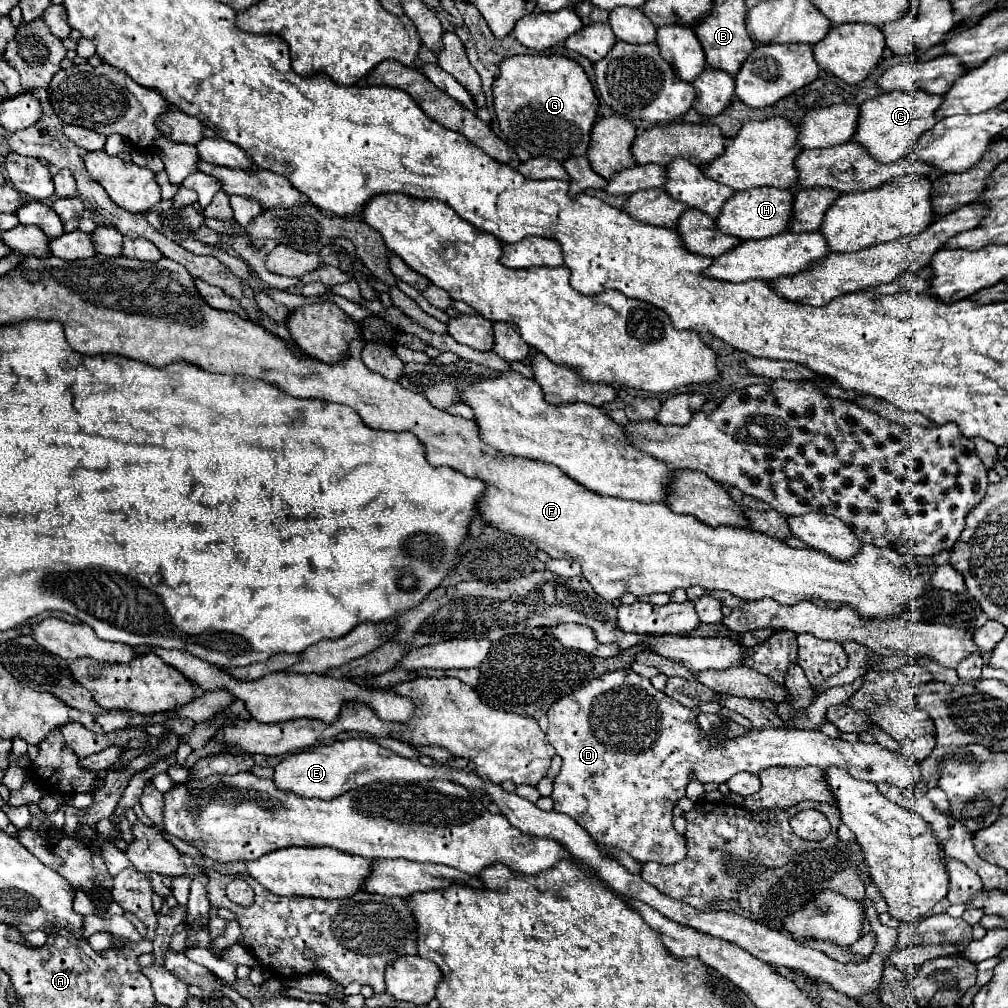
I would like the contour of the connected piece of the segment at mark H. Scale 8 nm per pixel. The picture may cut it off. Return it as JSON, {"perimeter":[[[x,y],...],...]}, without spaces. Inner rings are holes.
{"perimeter":[[[749,188],[743,192],[735,192],[721,208],[721,214],[715,218],[717,228],[723,234],[741,238],[741,240],[759,240],[767,236],[775,236],[785,232],[787,218],[791,218],[791,190],[781,188]]]}

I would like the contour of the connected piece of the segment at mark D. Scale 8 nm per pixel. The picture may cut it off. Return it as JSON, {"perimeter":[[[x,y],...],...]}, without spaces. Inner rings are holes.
{"perimeter":[[[609,670],[599,678],[591,680],[583,688],[563,696],[555,702],[549,712],[549,728],[547,740],[555,748],[555,754],[561,756],[563,766],[553,784],[553,810],[571,816],[587,834],[605,846],[617,846],[631,854],[637,862],[659,862],[659,864],[675,864],[685,858],[687,846],[685,838],[675,832],[671,818],[673,808],[679,798],[685,796],[685,788],[691,780],[707,782],[727,782],[737,772],[759,774],[771,766],[817,766],[817,768],[843,768],[857,780],[873,782],[873,784],[891,784],[897,788],[915,786],[921,780],[919,762],[907,760],[897,752],[889,752],[879,744],[863,744],[863,742],[843,742],[837,738],[829,738],[819,730],[797,730],[797,728],[765,728],[751,730],[743,738],[727,740],[723,744],[711,742],[697,724],[697,712],[685,708],[683,704],[669,698],[665,692],[653,688],[653,684],[635,674],[633,670]]]}

